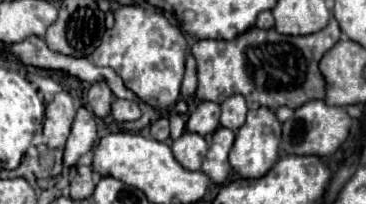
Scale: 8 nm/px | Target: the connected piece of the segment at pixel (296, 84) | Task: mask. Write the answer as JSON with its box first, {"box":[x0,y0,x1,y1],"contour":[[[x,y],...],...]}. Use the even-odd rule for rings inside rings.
{"box":[191,17,339,111],"contour":[[[331,17],[325,29],[303,37],[279,35],[275,29],[251,27],[247,33],[241,33],[233,41],[197,41],[191,47],[191,53],[197,59],[199,75],[197,97],[201,101],[223,103],[231,93],[241,93],[247,99],[249,109],[267,107],[271,111],[281,105],[297,109],[299,105],[303,105],[303,101],[323,99],[325,77],[319,71],[319,61],[339,39],[339,23],[335,21],[335,17]]]}

